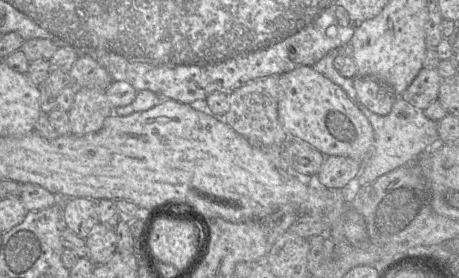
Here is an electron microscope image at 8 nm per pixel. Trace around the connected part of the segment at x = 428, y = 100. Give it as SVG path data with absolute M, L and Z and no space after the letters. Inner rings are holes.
M423 67L400 97L414 107L424 110L438 99L442 80L437 70Z

